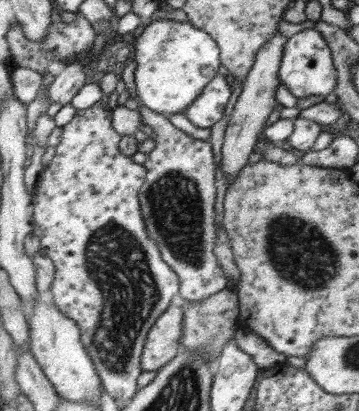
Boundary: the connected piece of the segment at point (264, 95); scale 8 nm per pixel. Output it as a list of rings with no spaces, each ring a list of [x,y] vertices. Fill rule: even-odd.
[[[277,29],[277,33],[273,35],[273,40],[265,43],[265,48],[261,49],[261,52],[257,55],[256,64],[247,75],[245,82],[243,82],[242,91],[234,104],[234,110],[225,130],[221,149],[222,160],[219,165],[220,170],[226,173],[229,186],[238,178],[238,173],[241,172],[241,169],[245,169],[251,152],[255,151],[259,134],[265,130],[266,122],[269,120],[269,116],[275,112],[275,108],[283,108],[279,109],[281,118],[293,119],[300,116],[300,110],[297,107],[285,110],[285,107],[277,99],[277,88],[282,84],[279,78],[280,66],[287,40],[287,35],[283,35],[283,31]]]

